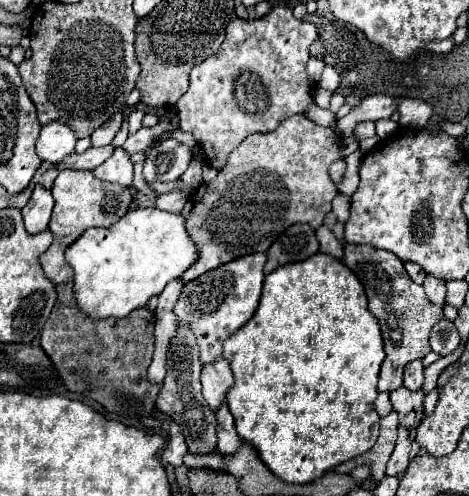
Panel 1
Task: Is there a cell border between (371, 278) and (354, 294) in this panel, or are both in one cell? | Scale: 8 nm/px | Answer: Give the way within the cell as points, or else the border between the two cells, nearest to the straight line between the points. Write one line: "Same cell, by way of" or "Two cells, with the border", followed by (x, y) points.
Two cells, with the border (341, 259), (362, 283), (365, 295), (367, 296), (368, 308), (379, 322), (385, 350), (385, 358), (381, 369)

